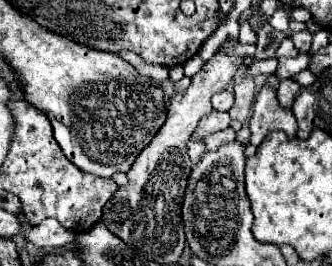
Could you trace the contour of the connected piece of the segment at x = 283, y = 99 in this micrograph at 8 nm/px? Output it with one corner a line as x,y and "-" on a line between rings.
292,79
282,81
280,87
278,87
278,101
280,101
280,105
286,107
286,109
290,109
292,103
294,103
294,97
298,93
300,93
300,85
298,83
294,83

